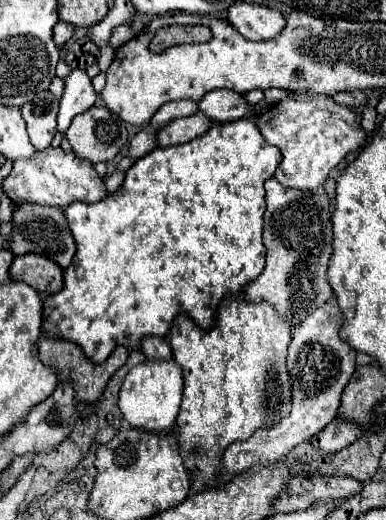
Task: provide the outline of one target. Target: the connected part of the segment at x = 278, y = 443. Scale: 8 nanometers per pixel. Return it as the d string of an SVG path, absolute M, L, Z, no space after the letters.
M329 300L323 306L319 306L311 316L307 316L305 322L293 332L293 340L287 352L287 368L293 388L291 412L279 424L265 430L257 430L249 440L231 444L223 454L221 476L217 478L215 486L229 482L233 474L247 470L255 462L275 464L281 456L289 454L299 442L311 440L315 434L319 434L337 416L341 392L357 366L355 364L357 350L343 342L339 336L341 324L343 324L341 310L335 300Z

